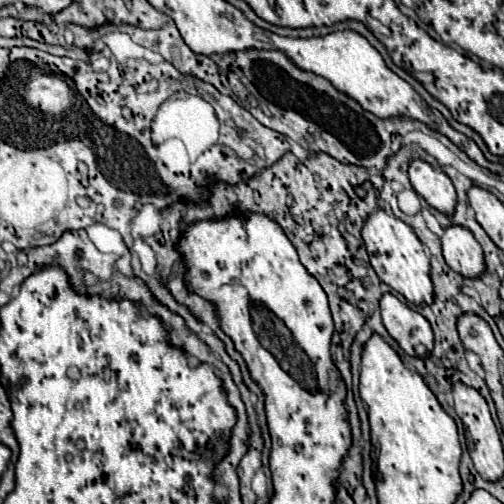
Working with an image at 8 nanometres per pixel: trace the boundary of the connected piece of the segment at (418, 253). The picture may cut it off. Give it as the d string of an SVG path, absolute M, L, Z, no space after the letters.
M378 210L364 222L362 238L368 248L370 264L384 284L400 292L408 302L416 306L426 306L430 304L430 300L434 300L434 286L430 280L430 258L408 224L404 224L400 218L390 218L384 210Z

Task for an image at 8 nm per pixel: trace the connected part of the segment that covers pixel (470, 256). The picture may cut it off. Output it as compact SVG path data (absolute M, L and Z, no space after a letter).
M450 226L444 230L442 252L446 264L464 278L478 278L486 268L480 244L474 240L472 232L462 226Z

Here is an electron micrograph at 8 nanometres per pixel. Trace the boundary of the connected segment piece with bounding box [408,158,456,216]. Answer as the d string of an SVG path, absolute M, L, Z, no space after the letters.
M416 158L410 164L410 182L414 190L438 212L452 216L456 208L456 190L452 180L442 172L432 168L428 162Z

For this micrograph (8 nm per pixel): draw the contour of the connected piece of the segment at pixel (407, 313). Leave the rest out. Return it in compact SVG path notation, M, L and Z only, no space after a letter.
M384 294L380 300L382 322L388 334L398 342L398 346L416 358L424 358L434 348L434 334L430 322L418 312L410 310L392 294Z

